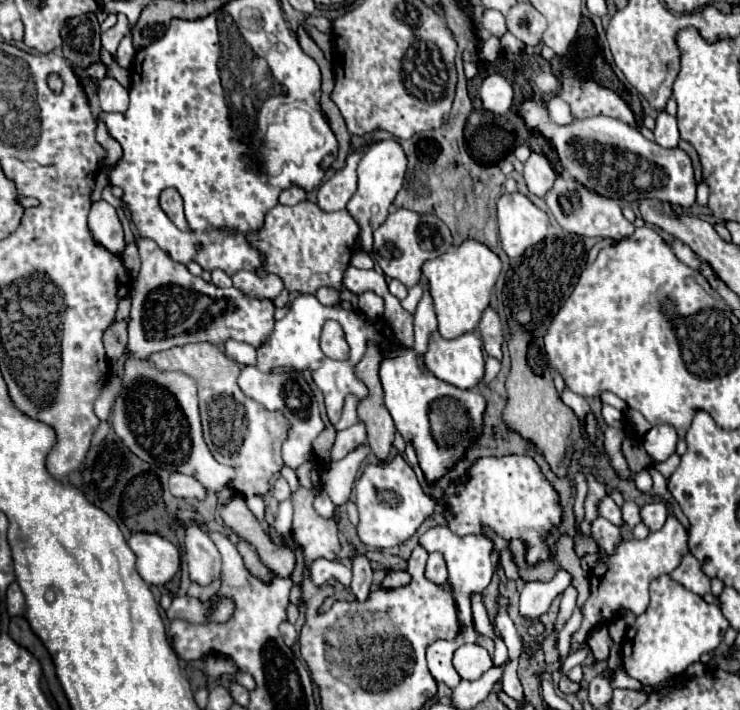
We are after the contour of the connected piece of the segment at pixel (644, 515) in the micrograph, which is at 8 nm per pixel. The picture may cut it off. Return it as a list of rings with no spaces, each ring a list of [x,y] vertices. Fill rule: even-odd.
[[[653,500],[641,508],[641,520],[651,532],[659,530],[665,524],[665,518],[667,518],[667,504],[663,500]]]

